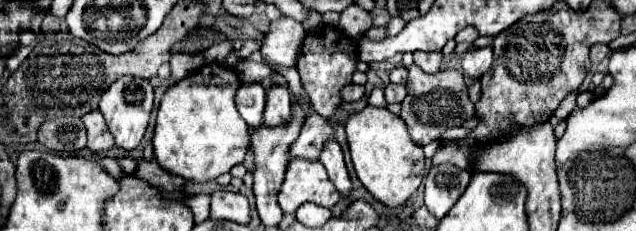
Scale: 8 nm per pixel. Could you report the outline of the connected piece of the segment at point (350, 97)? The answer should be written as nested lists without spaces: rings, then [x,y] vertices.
[[[349,83],[347,87],[343,87],[343,99],[345,101],[359,101],[363,95],[365,95],[365,87],[363,85]]]

